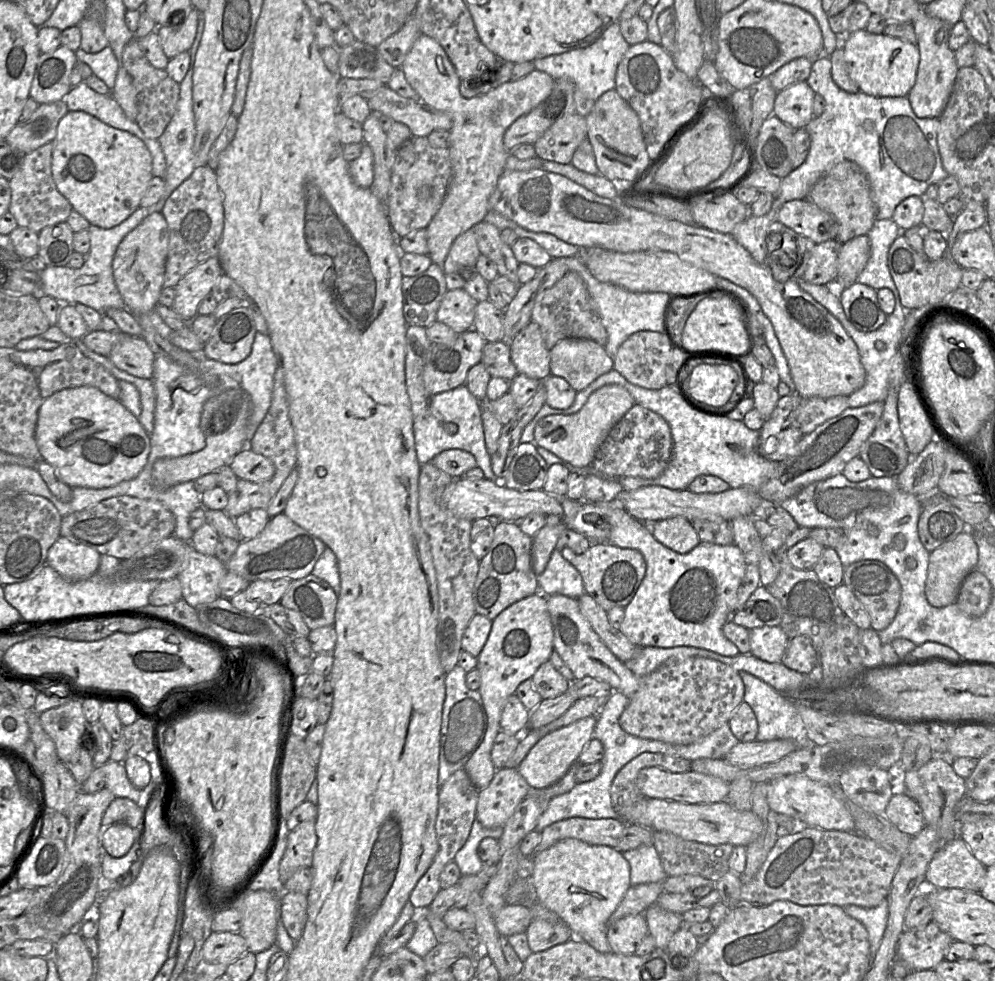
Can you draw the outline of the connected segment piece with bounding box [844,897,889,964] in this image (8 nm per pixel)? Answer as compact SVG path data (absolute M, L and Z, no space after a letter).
M888 897L873 908L863 908L857 905L844 907L845 912L863 924L869 934L871 964L886 931L889 917Z

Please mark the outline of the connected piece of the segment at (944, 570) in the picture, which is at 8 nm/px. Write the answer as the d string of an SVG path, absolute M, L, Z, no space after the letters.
M969 528L930 552L925 582L925 594L928 602L935 607L944 607L954 603L964 578L975 569L977 561L978 547L974 534Z

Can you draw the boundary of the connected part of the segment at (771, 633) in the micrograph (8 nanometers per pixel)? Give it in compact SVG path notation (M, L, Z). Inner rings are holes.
M780 625L754 628L750 630L750 654L769 663L781 662L789 641Z

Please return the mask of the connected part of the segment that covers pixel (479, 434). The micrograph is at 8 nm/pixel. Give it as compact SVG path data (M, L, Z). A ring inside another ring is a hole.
M465 385L431 396L428 412L423 417L416 417L413 420L415 451L418 462L421 465L430 462L432 458L445 450L465 450L475 457L477 466L484 473L484 479L502 483L494 475L491 466L491 455L486 448L481 418L481 402L469 392ZM444 423L455 424L457 432L448 434L443 428Z

